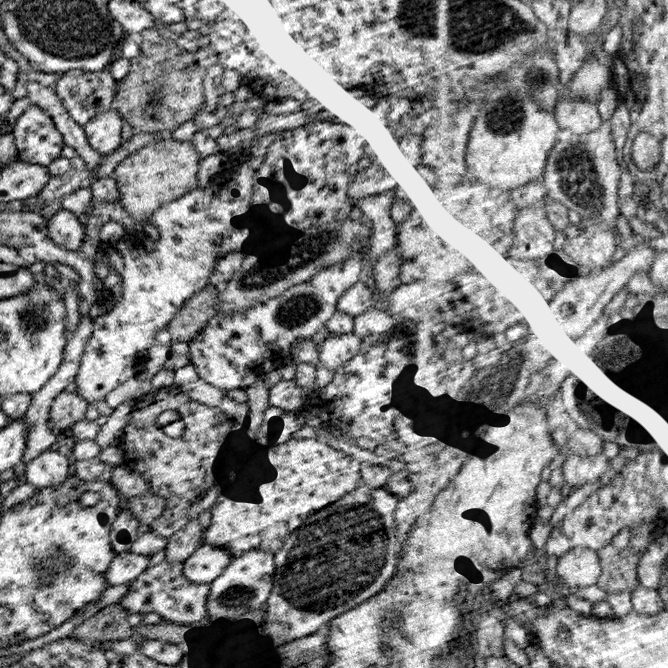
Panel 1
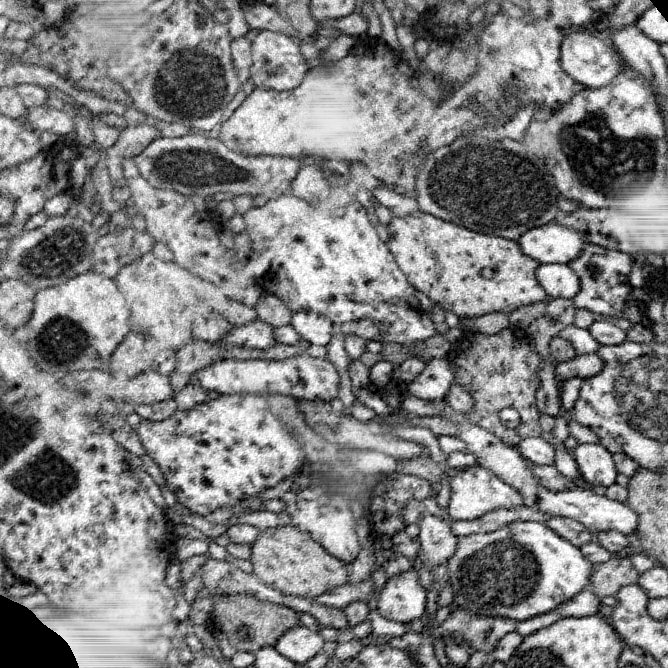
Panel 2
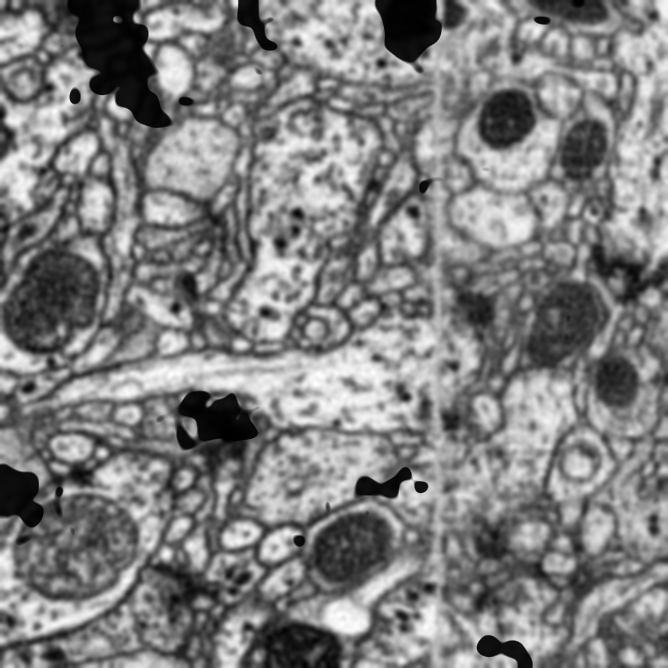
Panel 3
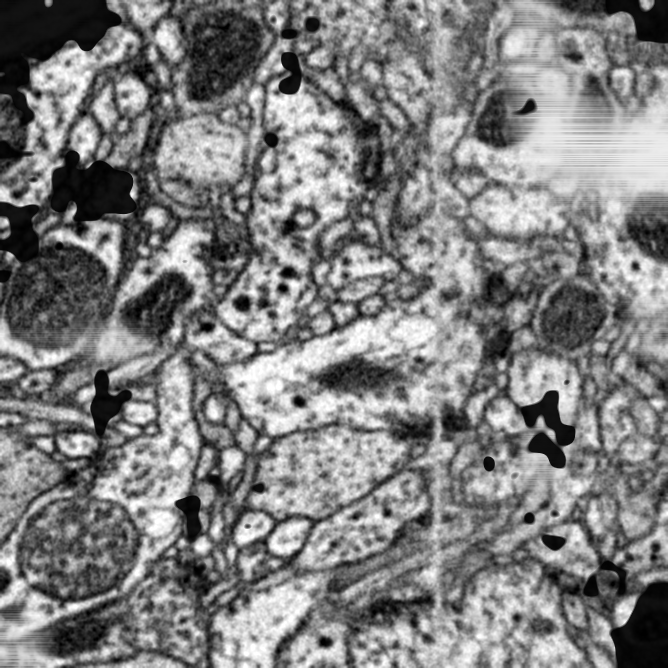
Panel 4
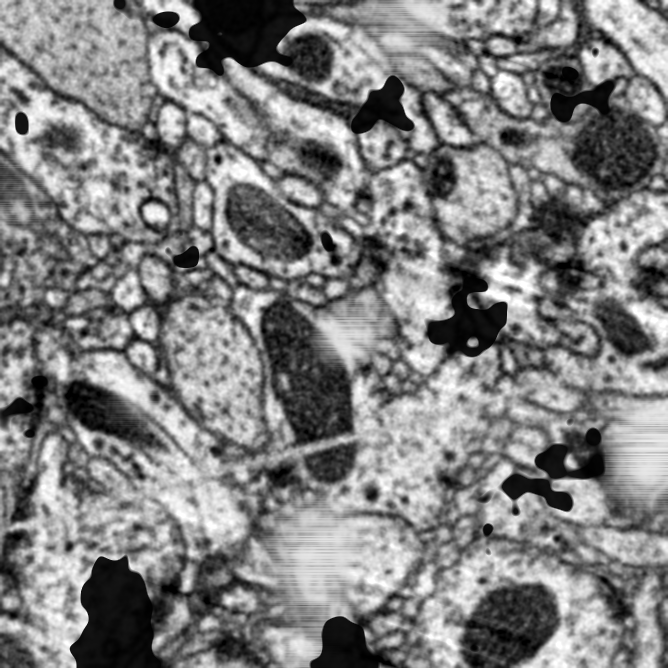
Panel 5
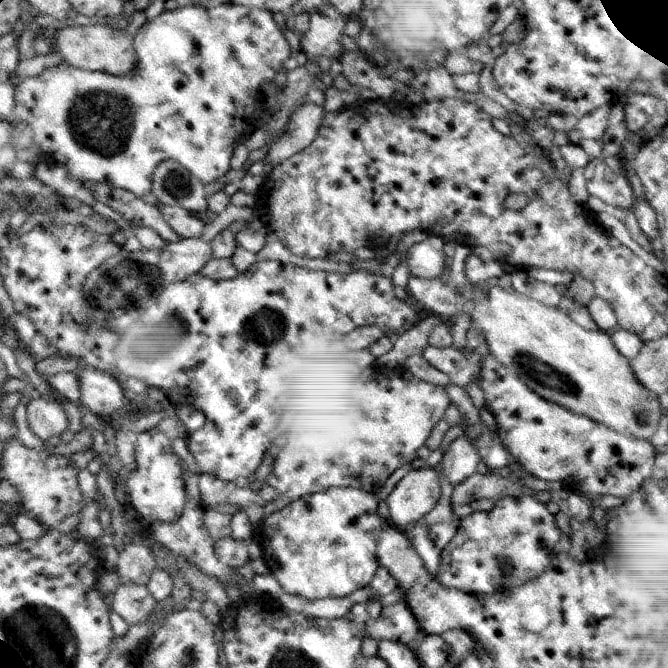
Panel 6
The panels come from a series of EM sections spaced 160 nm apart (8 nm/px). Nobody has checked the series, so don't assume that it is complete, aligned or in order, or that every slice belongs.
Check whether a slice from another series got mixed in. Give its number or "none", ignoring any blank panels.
6

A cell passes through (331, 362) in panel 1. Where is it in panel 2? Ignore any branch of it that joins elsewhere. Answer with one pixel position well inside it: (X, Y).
(315, 329)

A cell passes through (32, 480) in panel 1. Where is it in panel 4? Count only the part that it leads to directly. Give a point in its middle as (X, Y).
(71, 445)

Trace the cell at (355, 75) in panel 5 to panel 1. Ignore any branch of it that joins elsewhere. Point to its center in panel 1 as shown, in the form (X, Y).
(13, 345)

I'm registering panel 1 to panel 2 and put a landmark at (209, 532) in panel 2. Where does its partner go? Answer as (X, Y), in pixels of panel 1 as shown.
(249, 124)

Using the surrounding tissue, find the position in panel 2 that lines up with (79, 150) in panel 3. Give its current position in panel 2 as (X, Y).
(355, 648)

